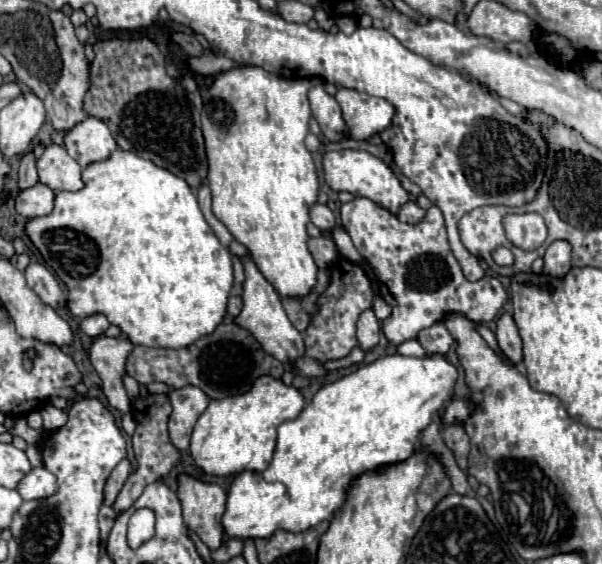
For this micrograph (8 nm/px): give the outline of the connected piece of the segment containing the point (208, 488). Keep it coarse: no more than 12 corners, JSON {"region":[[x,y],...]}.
{"region":[[178,476],[184,524],[208,548],[224,540],[226,490]]}

